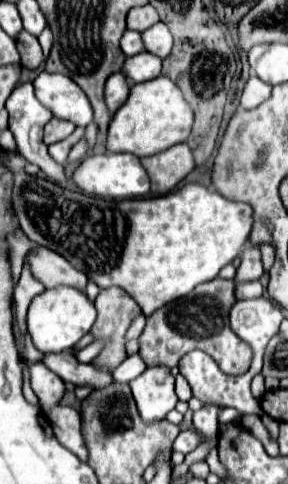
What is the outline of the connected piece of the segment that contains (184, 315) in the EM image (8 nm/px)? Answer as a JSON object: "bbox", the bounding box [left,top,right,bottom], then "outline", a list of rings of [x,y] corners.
{"bbox":[140,278,250,372],"outline":[[[214,278],[196,286],[196,290],[190,296],[174,300],[164,308],[158,308],[146,320],[146,328],[140,336],[140,356],[144,358],[144,362],[148,366],[166,364],[172,368],[178,366],[178,360],[184,354],[200,348],[218,362],[220,370],[226,372],[226,360],[232,360],[232,354],[250,354],[248,346],[240,342],[236,334],[232,334],[228,322],[228,312],[236,302],[234,286],[234,280]]]}

